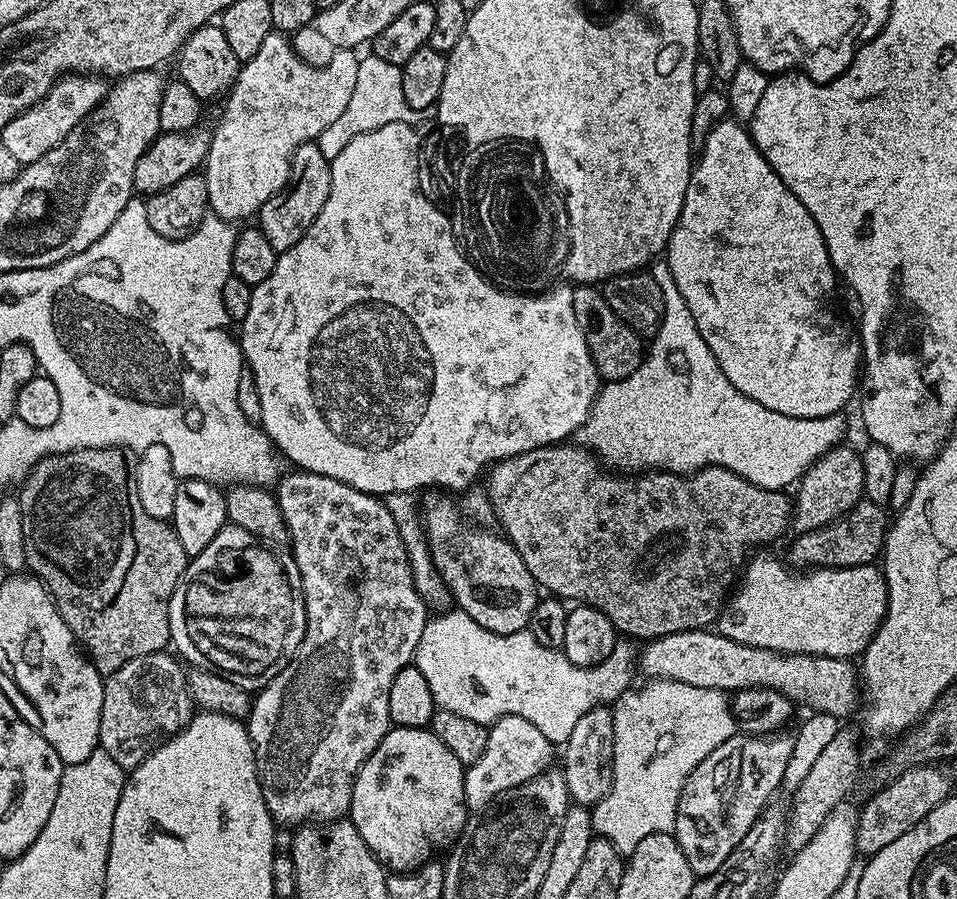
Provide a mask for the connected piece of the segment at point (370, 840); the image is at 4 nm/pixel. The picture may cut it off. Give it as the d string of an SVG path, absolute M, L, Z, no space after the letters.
M389 727L380 745L373 750L370 758L366 758L366 762L360 767L360 772L352 787L352 811L350 813L352 825L358 830L358 834L366 842L368 849L384 865L385 869L392 872L411 872L412 869L419 868L421 864L429 863L435 857L432 855L443 844L445 846L451 845L460 835L460 831L464 828L464 824L468 821L470 815L470 809L464 802L464 770L465 765L460 764L458 758L454 758L454 754L450 754L450 750L446 750L446 746L442 746L442 742L438 742L436 735L428 728Z

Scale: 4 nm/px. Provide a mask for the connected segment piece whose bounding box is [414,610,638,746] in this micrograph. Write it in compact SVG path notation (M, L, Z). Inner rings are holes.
M448 611L433 615L426 622L414 657L414 667L422 670L439 710L462 714L462 718L471 718L485 726L491 726L503 716L521 716L526 718L526 722L538 726L538 730L546 734L553 746L563 746L576 723L582 719L582 714L592 708L615 704L622 693L633 687L632 671L635 673L638 668L638 648L631 639L621 639L605 660L598 662L593 668L583 668L574 666L574 662L570 662L563 651L542 646L542 642L534 642L527 630L514 634L494 634L478 626L478 622L474 622L474 618L464 612Z

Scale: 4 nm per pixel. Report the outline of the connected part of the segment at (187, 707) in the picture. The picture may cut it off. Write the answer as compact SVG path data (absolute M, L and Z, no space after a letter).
M163 651L134 658L104 680L99 747L104 748L106 754L110 754L110 758L114 758L114 762L118 762L118 766L125 770L139 766L169 736L175 736L181 728L185 728L194 715L185 665L175 655L168 655L167 651Z

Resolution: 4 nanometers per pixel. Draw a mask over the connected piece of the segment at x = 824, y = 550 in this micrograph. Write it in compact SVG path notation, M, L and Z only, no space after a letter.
M861 498L840 520L818 530L806 530L796 534L788 548L787 563L796 570L804 570L809 566L853 568L871 564L884 551L884 538L888 535L889 527L890 516L885 505Z

